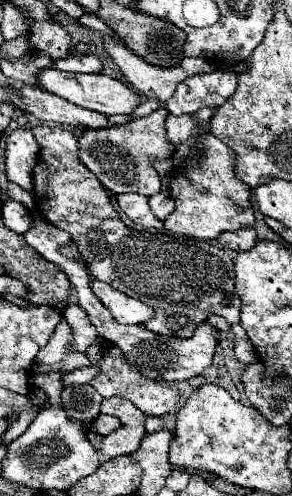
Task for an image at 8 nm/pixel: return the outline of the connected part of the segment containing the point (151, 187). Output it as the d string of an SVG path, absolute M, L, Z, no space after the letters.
M163 107L155 113L135 119L127 125L117 125L109 129L89 129L79 137L79 157L97 175L97 179L113 193L141 193L151 197L159 193L161 179L155 169L155 161L171 159L175 149L167 139L165 119L171 113Z

